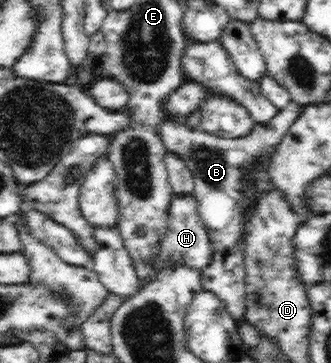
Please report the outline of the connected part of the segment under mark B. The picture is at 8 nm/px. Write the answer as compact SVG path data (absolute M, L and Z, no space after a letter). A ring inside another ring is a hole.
M289 102L289 105L279 111L273 120L266 122L265 125L256 124L252 133L248 137L238 139L227 139L221 135L209 134L199 127L191 127L184 119L174 118L174 115L164 115L160 120L159 126L155 130L159 133L159 138L163 141L163 146L169 153L181 157L185 165L193 173L194 191L192 196L198 202L198 213L204 222L204 226L209 230L210 243L214 250L213 262L209 267L203 269L202 290L213 292L219 296L219 299L225 303L227 313L233 317L233 321L244 318L246 314L246 282L244 280L244 250L241 240L243 240L243 206L247 206L247 193L243 193L243 185L239 185L239 170L251 162L251 158L267 158L267 154L275 152L279 140L287 134L295 118L303 112L304 107L295 102Z

